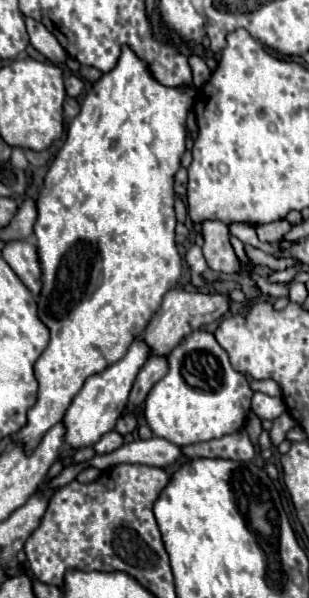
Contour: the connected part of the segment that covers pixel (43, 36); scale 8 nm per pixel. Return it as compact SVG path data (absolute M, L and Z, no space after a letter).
M26 18L26 28L28 28L28 36L30 36L30 44L40 52L44 54L50 62L54 64L64 64L68 54L66 50L60 46L60 42L56 40L56 36L52 32L46 30L44 24L32 20L32 18Z

